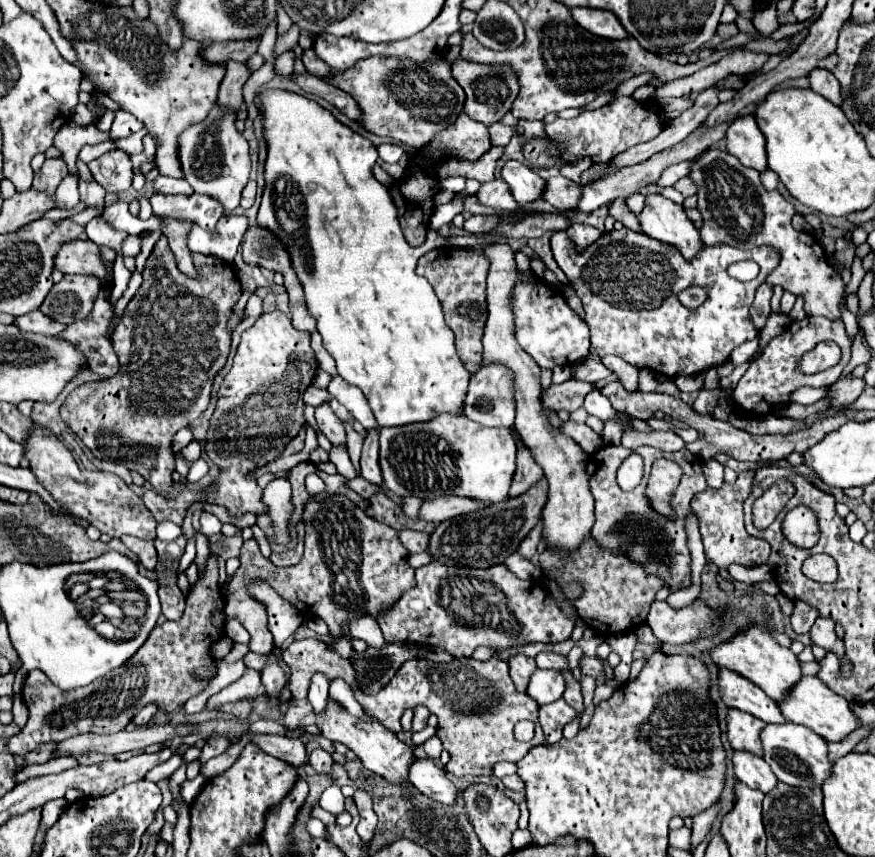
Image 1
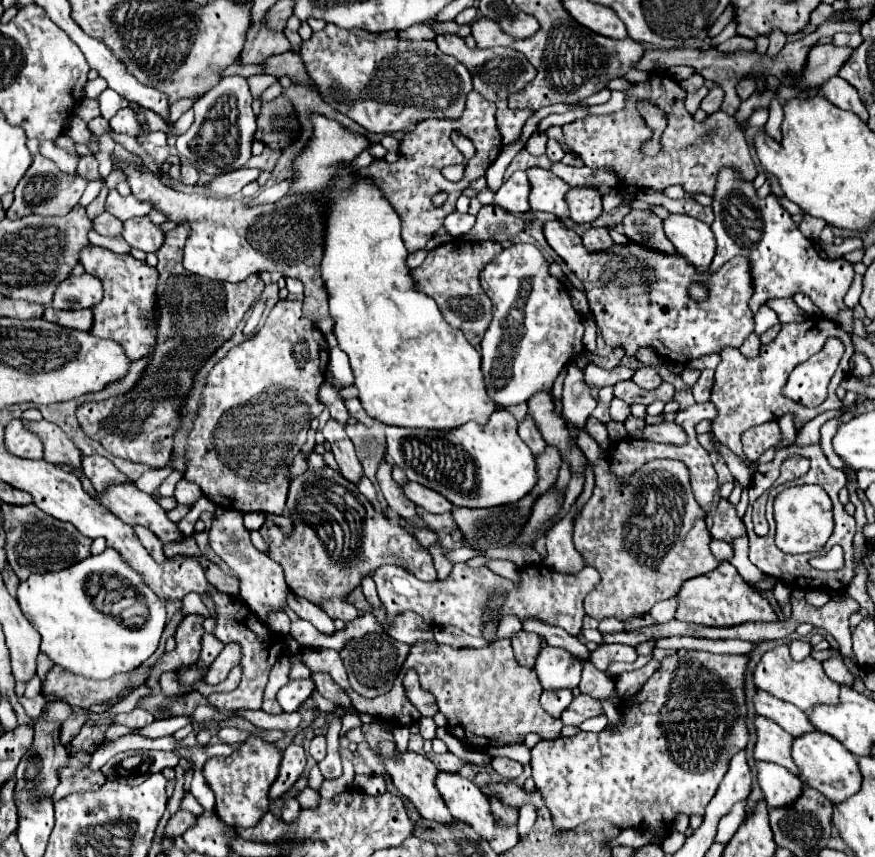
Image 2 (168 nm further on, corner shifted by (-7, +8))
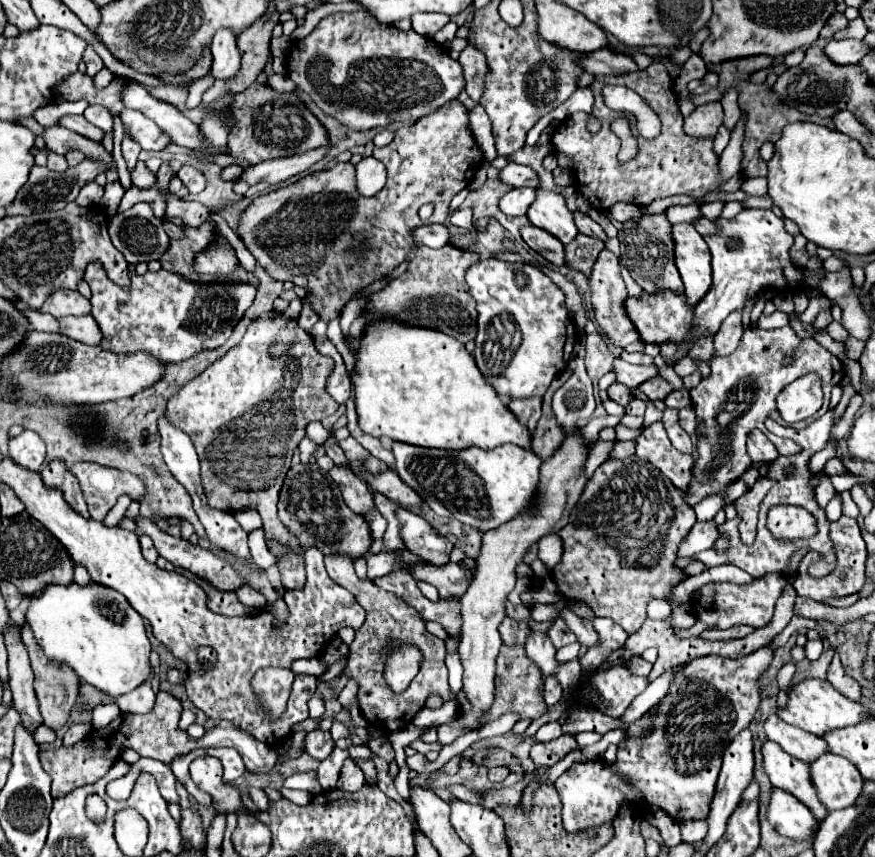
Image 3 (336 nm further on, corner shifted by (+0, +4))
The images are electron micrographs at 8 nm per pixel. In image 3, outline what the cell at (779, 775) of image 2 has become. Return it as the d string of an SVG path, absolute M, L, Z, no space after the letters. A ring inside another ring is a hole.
M771 787L767 805L767 821L785 837L807 839L815 831L817 819L811 811L793 795L779 787Z

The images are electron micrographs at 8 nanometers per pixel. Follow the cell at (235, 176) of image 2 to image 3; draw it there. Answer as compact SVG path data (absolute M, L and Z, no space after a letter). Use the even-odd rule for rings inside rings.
M319 147L315 151L309 151L307 155L291 155L291 157L283 157L283 159L271 159L271 161L263 161L257 165L251 165L243 171L241 179L247 185L257 185L257 183L281 183L297 173L303 173L305 169L309 169L313 163L317 163L319 159L323 159L323 155L327 153L329 147Z

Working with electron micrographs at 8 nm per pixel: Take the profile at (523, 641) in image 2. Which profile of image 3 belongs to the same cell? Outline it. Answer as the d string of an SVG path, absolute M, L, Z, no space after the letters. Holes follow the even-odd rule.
M507 617L501 623L499 633L501 633L503 645L507 645L507 647L523 647L529 633L531 633L531 627L529 627L527 621L515 621L515 619Z

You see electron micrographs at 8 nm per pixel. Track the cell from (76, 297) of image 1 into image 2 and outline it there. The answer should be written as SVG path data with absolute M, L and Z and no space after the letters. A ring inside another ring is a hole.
M70 275L62 281L54 293L54 309L86 309L102 301L102 283L94 275Z

